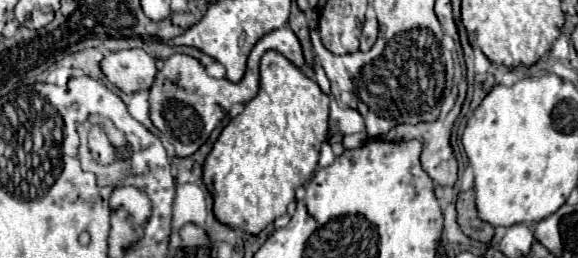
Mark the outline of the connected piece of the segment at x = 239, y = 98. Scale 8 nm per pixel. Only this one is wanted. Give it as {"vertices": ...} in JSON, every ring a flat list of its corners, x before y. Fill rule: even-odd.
{"vertices":[[288,26,278,28,258,40,258,44,248,56,246,74,236,84,226,78,222,80,210,78,198,60,184,56,184,54,174,54,162,62,162,70,158,72,158,78,154,86,150,88,150,120,164,134,164,138,174,146,176,156,184,158,184,156,194,154,208,140,212,130,224,120,232,104,246,104,256,96,260,88,258,86,260,84,260,58,268,50,284,52,284,56,288,56,288,60,296,66,304,64,300,42]]}

